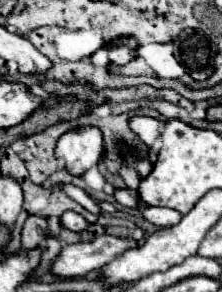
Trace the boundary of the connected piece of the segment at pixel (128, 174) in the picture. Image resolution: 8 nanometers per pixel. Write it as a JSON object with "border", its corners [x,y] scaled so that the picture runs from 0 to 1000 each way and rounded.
{"border":[[[545,568],[536,596],[545,596],[545,610],[563,616],[572,644],[590,644],[590,651],[608,651],[608,658],[617,658],[617,630],[626,630],[626,603],[617,603],[617,582],[608,582],[608,575],[581,575],[581,568]]]}

